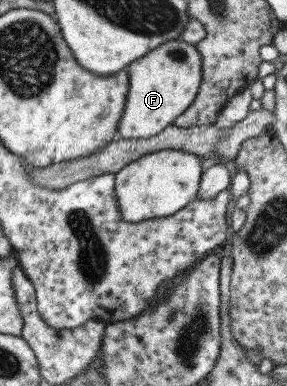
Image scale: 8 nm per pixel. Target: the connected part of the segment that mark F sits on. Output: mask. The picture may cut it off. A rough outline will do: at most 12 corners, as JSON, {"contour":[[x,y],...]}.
{"contour":[[179,39],[127,68],[117,137],[160,133],[195,99],[201,59]]}

